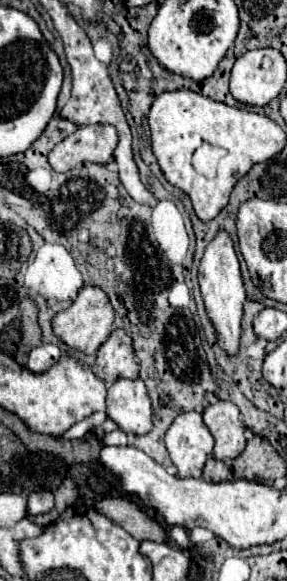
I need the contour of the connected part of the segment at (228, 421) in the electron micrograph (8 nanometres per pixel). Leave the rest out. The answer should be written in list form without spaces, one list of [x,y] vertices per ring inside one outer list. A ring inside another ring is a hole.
[[[231,401],[209,405],[203,413],[203,421],[215,437],[215,459],[233,461],[245,449],[245,425],[237,405]]]

